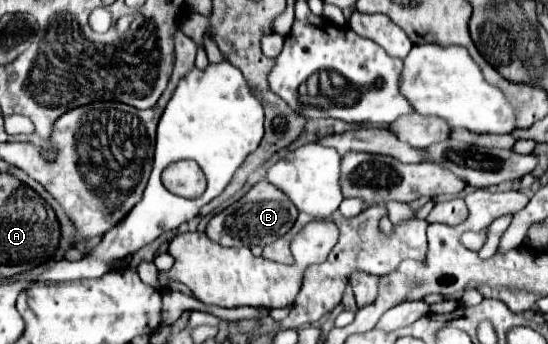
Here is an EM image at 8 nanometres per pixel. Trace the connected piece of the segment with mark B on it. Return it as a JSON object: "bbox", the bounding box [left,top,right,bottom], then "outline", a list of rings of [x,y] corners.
{"bbox":[206,183,298,247],"outline":[[[256,183],[242,199],[238,199],[236,203],[232,203],[230,207],[226,207],[224,211],[216,213],[210,219],[210,223],[206,225],[206,235],[212,241],[224,241],[226,239],[224,231],[228,231],[228,247],[240,247],[240,245],[264,247],[286,235],[292,229],[296,217],[298,211],[294,203],[280,189],[276,189],[270,183]]]}

